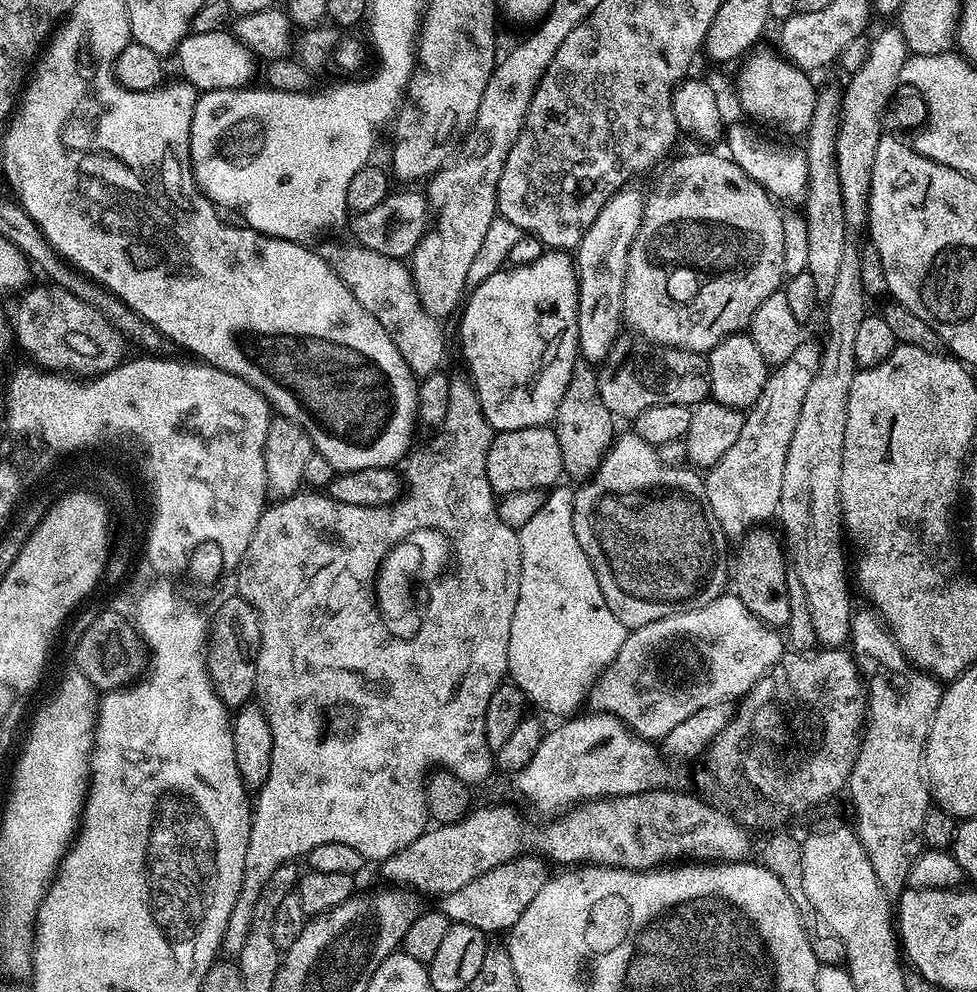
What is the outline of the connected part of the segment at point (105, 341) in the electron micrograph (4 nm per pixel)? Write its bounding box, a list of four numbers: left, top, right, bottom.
[14,282,126,378]

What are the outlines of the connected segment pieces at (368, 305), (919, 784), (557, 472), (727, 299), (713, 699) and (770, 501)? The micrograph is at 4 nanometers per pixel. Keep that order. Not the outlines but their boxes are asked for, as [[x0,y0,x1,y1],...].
[[324,244,444,378],[846,610,944,898],[486,427,565,493],[624,152,786,354],[586,594,785,742],[703,342,820,541]]

